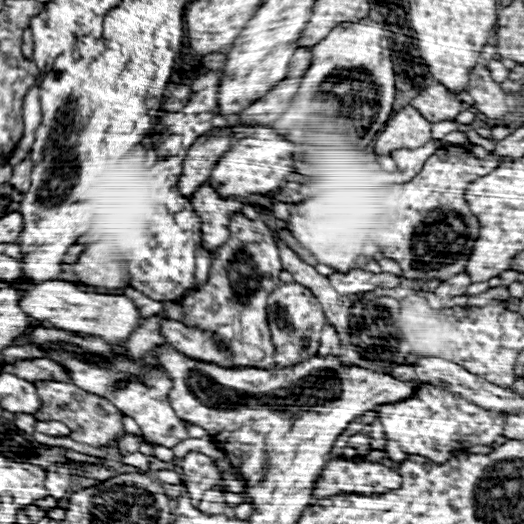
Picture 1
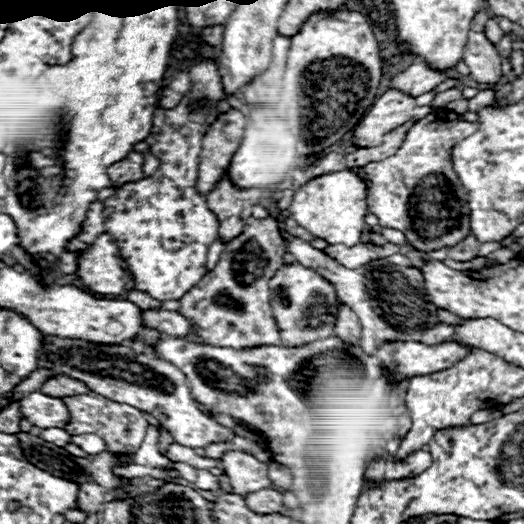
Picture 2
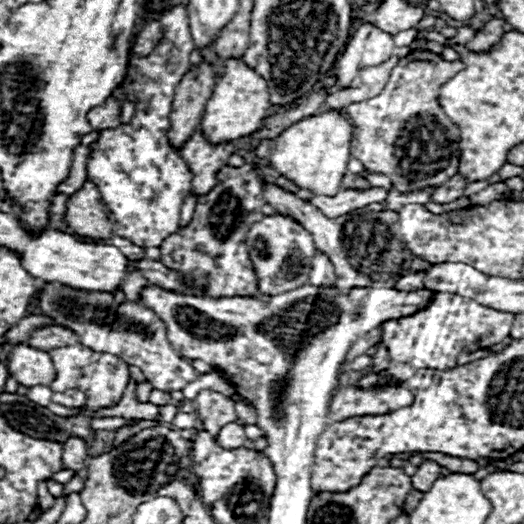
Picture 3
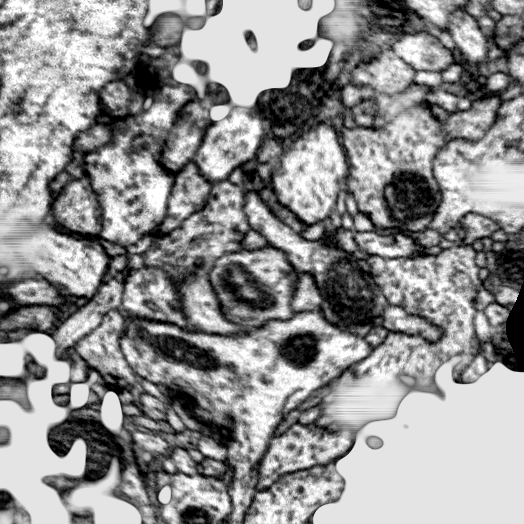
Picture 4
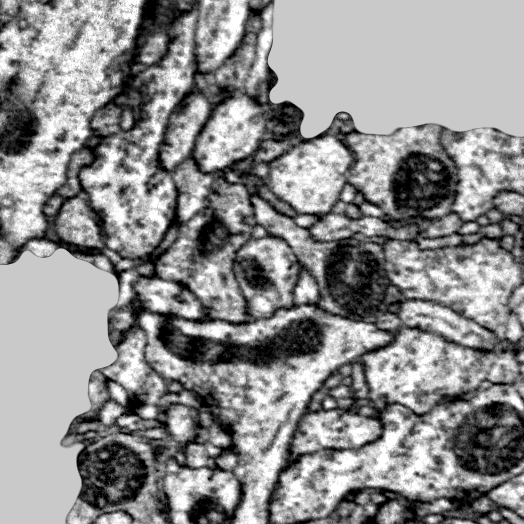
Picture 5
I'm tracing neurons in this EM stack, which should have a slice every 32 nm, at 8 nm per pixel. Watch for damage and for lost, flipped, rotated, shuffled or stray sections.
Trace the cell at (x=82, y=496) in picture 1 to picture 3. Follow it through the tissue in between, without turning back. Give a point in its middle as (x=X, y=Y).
(x=156, y=464)

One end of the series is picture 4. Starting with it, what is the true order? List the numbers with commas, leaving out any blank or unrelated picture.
4, 5, 1, 3, 2

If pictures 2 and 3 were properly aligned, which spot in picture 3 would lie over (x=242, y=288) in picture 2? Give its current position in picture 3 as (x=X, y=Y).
(x=218, y=239)

